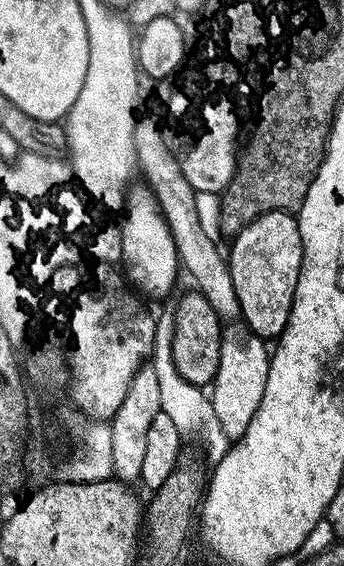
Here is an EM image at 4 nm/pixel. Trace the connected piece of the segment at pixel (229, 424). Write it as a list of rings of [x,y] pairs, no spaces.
[[[232,337],[224,340],[222,365],[219,366],[218,377],[213,383],[210,398],[215,416],[218,417],[223,432],[231,442],[245,436],[265,397],[271,367],[271,354],[269,348],[267,351],[265,347],[267,346],[257,339],[250,339],[248,343],[240,343]]]

